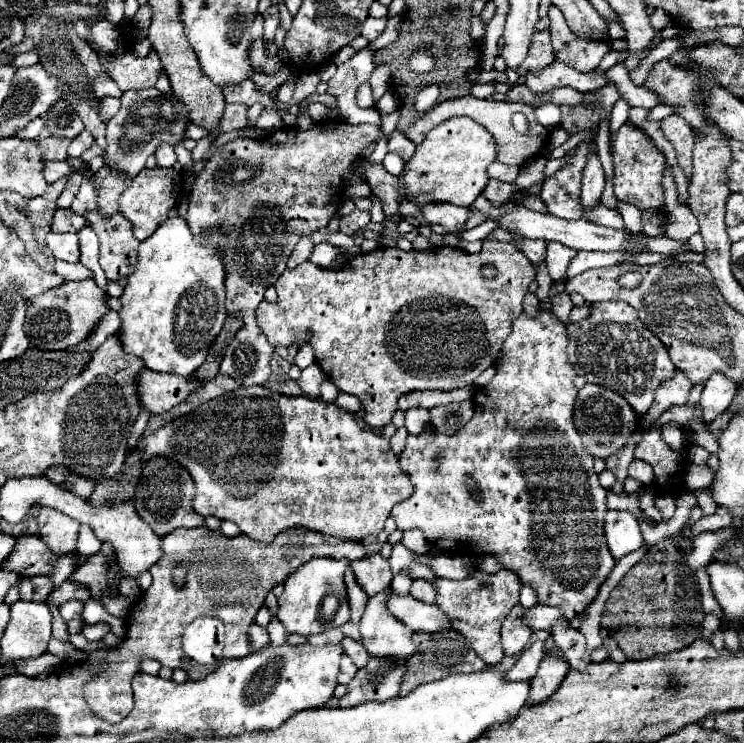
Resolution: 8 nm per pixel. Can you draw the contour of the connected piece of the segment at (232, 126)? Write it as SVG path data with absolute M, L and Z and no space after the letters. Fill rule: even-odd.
M226 104L218 134L247 127L247 110L245 104Z

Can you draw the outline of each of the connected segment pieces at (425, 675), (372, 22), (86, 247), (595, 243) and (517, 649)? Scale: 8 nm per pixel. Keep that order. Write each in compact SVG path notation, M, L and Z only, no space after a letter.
M440 630L440 632L434 632L434 634L416 632L414 642L416 642L416 652L412 654L412 658L408 662L410 674L406 674L406 678L404 678L402 686L400 686L400 696L410 694L410 690L414 690L416 686L420 686L424 682L446 678L448 674L478 672L478 670L484 670L486 668L486 664L468 646L466 638L462 638L462 634L456 632L456 630Z
M366 18L366 22L364 22L364 26L362 26L362 36L366 38L366 40L376 40L382 32L384 32L384 26L386 26L386 20L388 18L380 18L380 20L376 20L376 18Z
M84 226L82 230L78 230L78 240L80 240L80 262L94 272L94 280L98 282L98 286L106 286L108 280L98 264L98 236L90 226Z
M478 196L474 200L474 204L470 206L470 212L482 212L486 214L490 220L496 220L496 226L498 228L506 228L508 232L512 234L518 234L522 238L534 238L534 240L544 240L544 242L550 242L550 240L556 240L556 242L562 242L564 246L568 248L574 248L574 250L604 250L604 252L610 252L610 250L630 250L630 248L640 248L640 244L632 244L628 240L628 236L620 230L610 230L610 228L604 228L604 226L594 226L592 222L586 222L586 220L562 220L562 218L554 218L554 214L544 214L544 212L534 212L534 210L528 210L524 208L522 204L516 204L514 200L508 200L504 204L492 204L488 202L484 196Z
M518 604L502 624L502 646L506 656L518 656L528 646L528 640L532 636L532 630L528 630L528 626L520 620L520 616L522 606Z

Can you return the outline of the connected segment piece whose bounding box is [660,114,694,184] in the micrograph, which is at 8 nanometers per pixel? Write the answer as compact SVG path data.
M668 116L662 120L660 124L662 134L672 142L674 150L676 150L676 158L678 158L678 166L684 172L688 184L692 178L692 146L694 146L694 136L692 130L688 126L688 122L684 118L678 116Z

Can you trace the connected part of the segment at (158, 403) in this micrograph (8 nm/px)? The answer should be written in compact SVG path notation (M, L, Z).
M146 368L138 380L138 394L142 406L146 406L152 414L164 414L188 398L198 386L200 382L192 376L182 378L176 374L160 374Z

